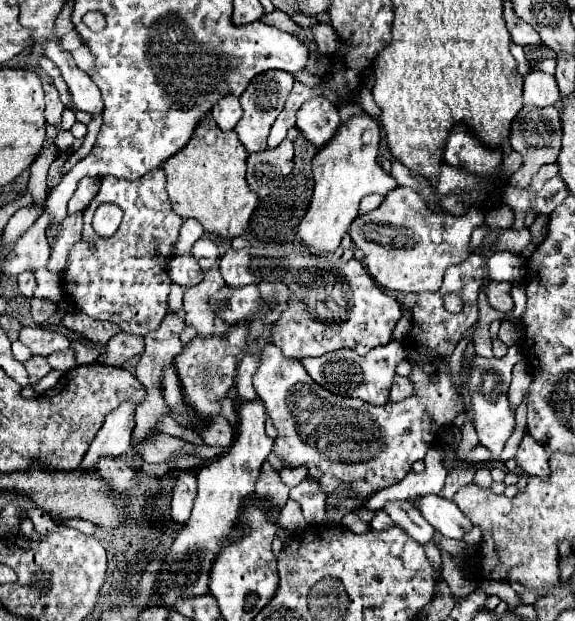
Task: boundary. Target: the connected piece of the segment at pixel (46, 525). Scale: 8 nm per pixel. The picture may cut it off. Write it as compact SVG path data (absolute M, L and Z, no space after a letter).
M30 508L27 510L27 518L31 519L34 525L34 530L42 535L53 532L56 527L56 523L51 519L47 513L42 513L40 508Z

